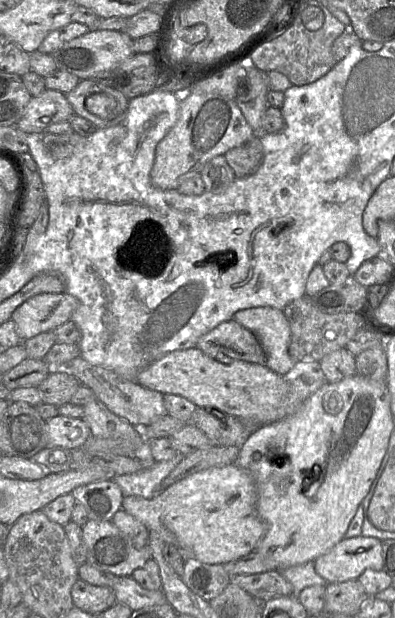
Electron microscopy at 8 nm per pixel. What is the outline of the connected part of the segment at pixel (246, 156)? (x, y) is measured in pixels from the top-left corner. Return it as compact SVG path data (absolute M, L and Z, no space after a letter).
M259 135L253 136L224 154L236 178L243 178L255 173L262 164L263 156L263 145Z

